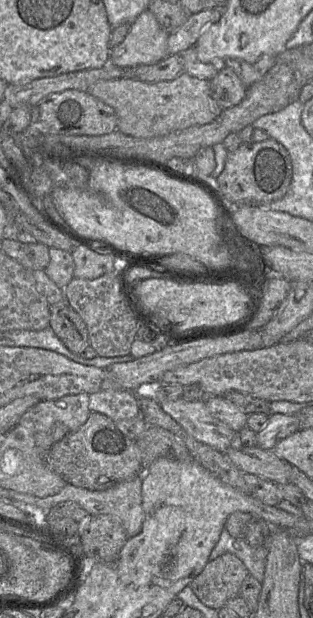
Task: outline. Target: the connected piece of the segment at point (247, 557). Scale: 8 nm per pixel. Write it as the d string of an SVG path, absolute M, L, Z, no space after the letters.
M223 529L217 544L211 551L209 560L213 560L224 553L234 554L244 563L249 575L262 582L269 547L270 537L265 540L262 546L251 546L245 539L234 538L226 529Z

